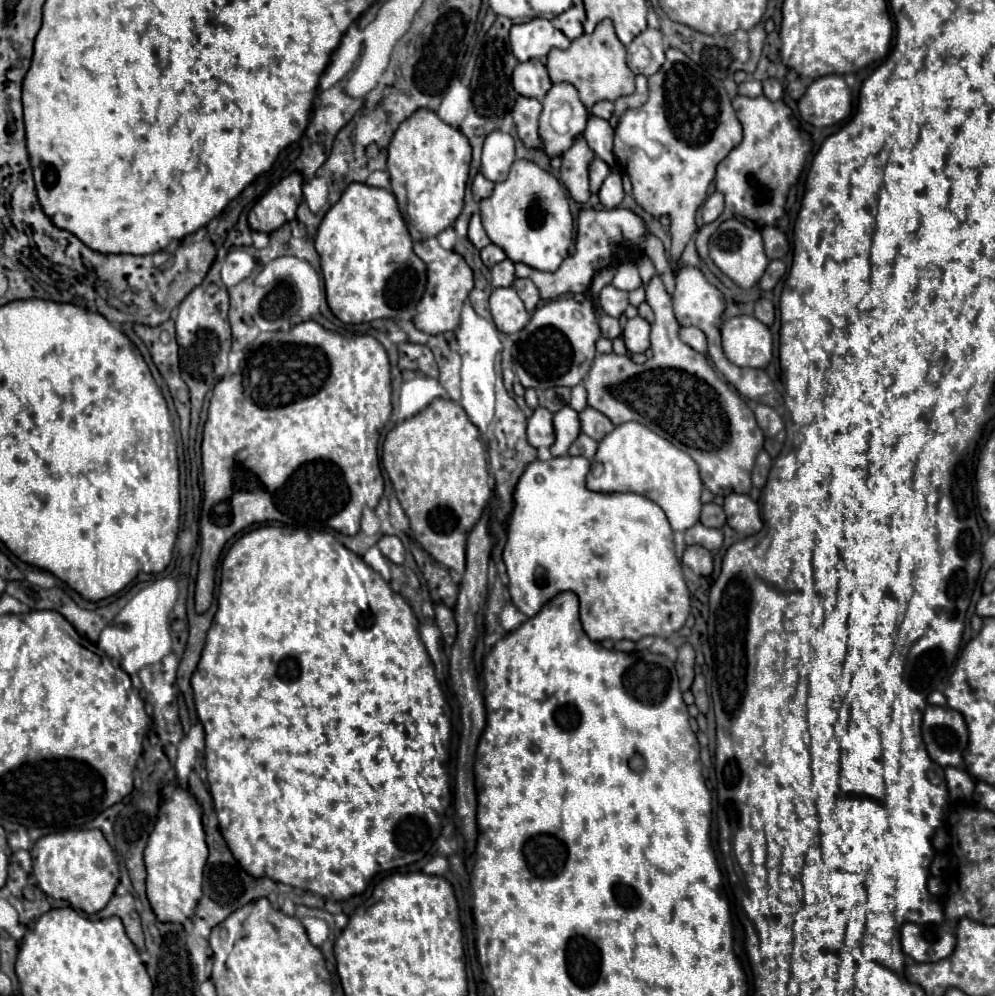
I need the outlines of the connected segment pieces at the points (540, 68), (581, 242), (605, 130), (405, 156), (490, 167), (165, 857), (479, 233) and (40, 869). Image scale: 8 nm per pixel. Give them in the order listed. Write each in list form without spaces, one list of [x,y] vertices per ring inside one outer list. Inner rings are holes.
[[[532,58],[524,64],[518,64],[512,74],[512,86],[518,94],[542,100],[546,92],[552,88],[552,80],[542,60]]]
[[[582,208],[578,212],[578,230],[576,230],[576,250],[574,254],[566,256],[564,262],[556,272],[536,272],[528,266],[516,266],[518,278],[528,278],[540,290],[542,300],[556,300],[562,294],[584,294],[588,286],[604,268],[610,268],[620,262],[638,260],[644,254],[644,240],[646,240],[646,224],[644,220],[626,208],[612,208],[612,210],[588,210]]]
[[[590,116],[588,124],[586,124],[586,130],[584,130],[584,138],[586,138],[588,146],[594,150],[594,154],[598,158],[608,162],[610,168],[618,170],[616,156],[612,152],[612,126],[604,118]]]
[[[418,108],[406,118],[390,146],[388,146],[388,174],[392,193],[404,210],[406,198],[406,224],[410,226],[416,240],[438,236],[442,230],[452,226],[464,206],[464,190],[468,182],[470,166],[470,144],[460,130],[448,126],[428,108]]]
[[[500,130],[488,134],[482,150],[482,168],[480,168],[482,176],[486,176],[492,182],[502,182],[508,176],[508,170],[514,160],[516,160],[514,138]]]
[[[166,786],[162,790],[164,804],[158,812],[158,822],[148,838],[144,850],[146,862],[146,892],[158,922],[180,922],[184,924],[194,916],[196,906],[202,898],[202,872],[208,858],[208,848],[202,830],[202,810],[188,790],[180,786]]]
[[[474,214],[474,216],[470,218],[470,224],[468,224],[468,238],[472,240],[472,244],[474,244],[478,250],[490,244],[490,238],[488,238],[484,226],[482,226],[480,214]]]
[[[97,829],[65,830],[42,836],[30,850],[34,878],[40,890],[52,898],[70,902],[72,908],[86,914],[100,912],[118,884],[118,864],[104,834]],[[100,864],[106,864],[100,868]]]

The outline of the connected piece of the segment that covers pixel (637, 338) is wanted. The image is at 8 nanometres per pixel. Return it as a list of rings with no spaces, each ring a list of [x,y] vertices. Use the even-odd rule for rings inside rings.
[[[640,316],[630,318],[624,326],[622,340],[624,340],[630,354],[646,352],[650,348],[650,324]]]

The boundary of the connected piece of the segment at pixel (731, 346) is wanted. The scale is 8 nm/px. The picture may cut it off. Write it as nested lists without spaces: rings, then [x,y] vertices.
[[[754,316],[728,318],[720,332],[724,354],[732,364],[742,368],[766,368],[772,360],[770,330]]]

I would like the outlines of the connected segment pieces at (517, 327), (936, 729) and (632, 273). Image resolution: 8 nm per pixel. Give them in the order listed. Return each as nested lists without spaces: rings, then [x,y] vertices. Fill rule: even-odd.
[[[496,288],[490,296],[490,312],[496,328],[504,334],[520,332],[528,322],[528,312],[514,288]]]
[[[928,706],[922,720],[922,738],[936,764],[944,768],[962,766],[962,750],[968,742],[968,728],[960,712]]]
[[[622,264],[612,280],[612,284],[620,290],[631,292],[640,286],[640,276],[634,264]]]

